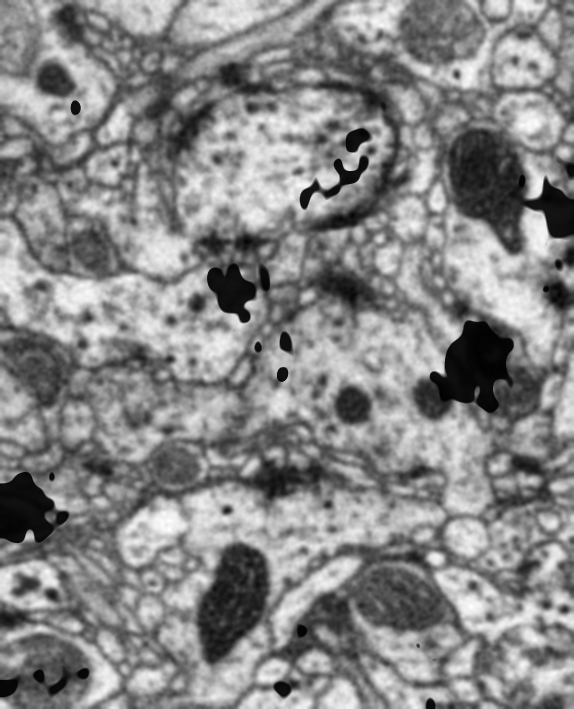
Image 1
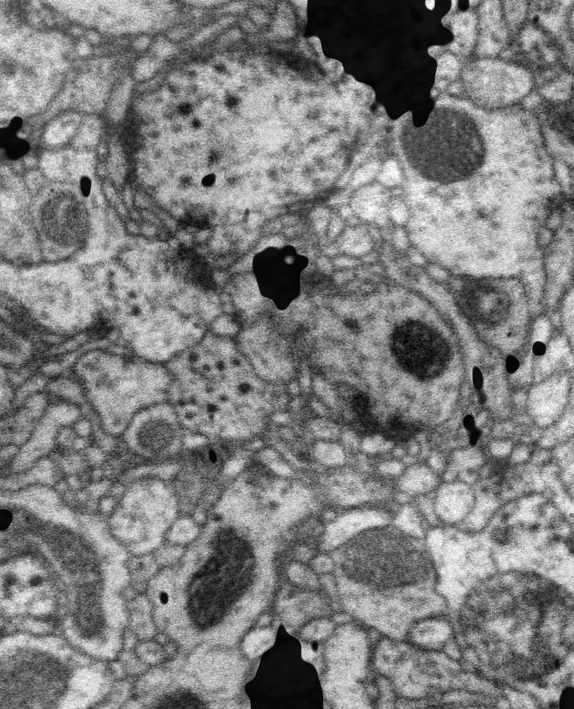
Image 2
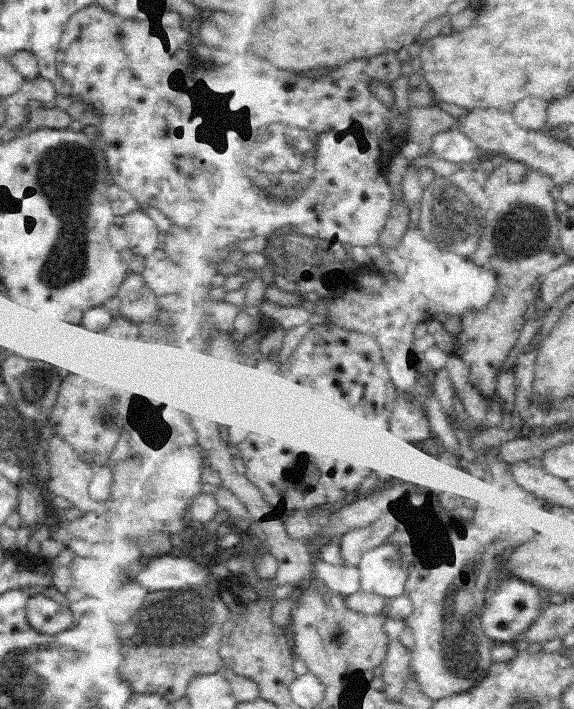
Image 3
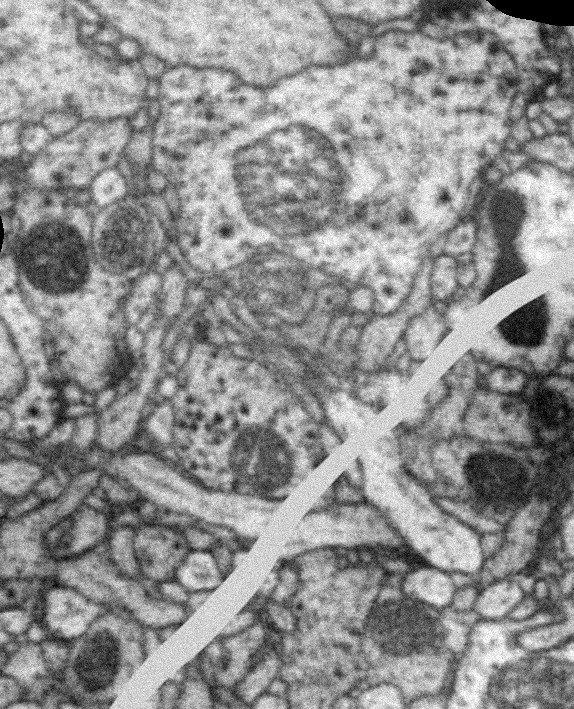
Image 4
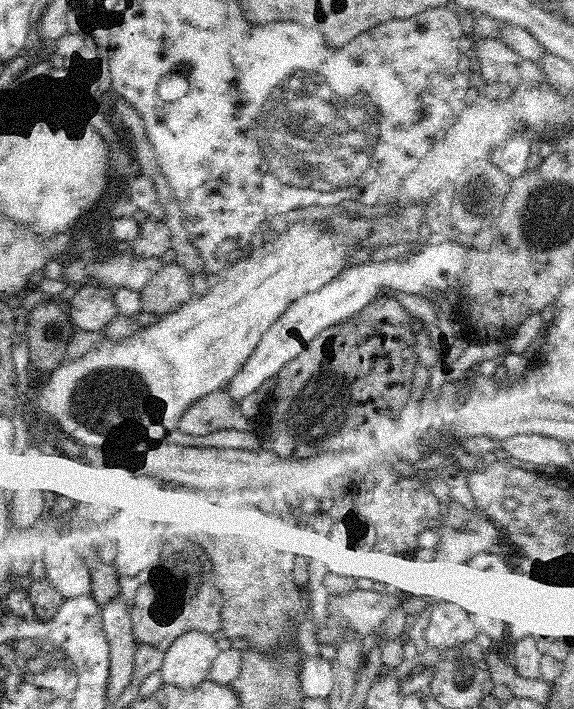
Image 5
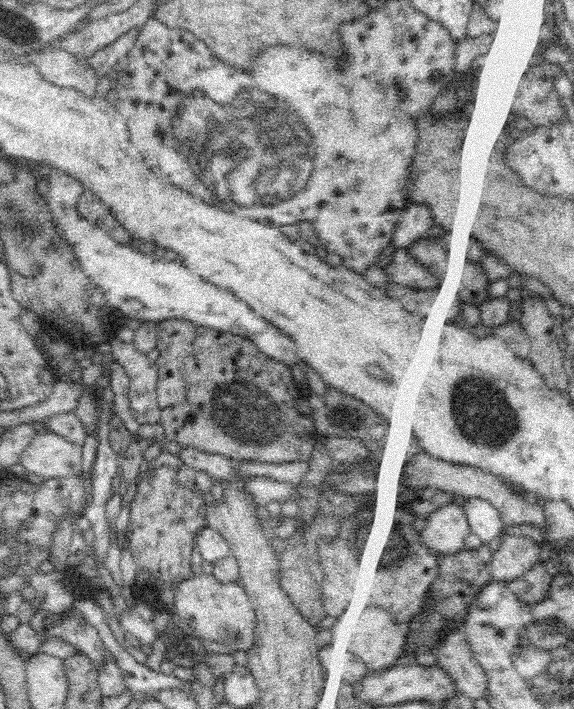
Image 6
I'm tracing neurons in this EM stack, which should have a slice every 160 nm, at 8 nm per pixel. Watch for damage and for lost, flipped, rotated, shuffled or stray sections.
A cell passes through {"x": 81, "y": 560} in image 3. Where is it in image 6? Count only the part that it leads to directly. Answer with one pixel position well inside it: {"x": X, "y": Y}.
{"x": 516, "y": 556}

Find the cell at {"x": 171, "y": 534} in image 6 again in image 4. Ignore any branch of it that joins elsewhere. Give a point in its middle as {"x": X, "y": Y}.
{"x": 160, "y": 550}

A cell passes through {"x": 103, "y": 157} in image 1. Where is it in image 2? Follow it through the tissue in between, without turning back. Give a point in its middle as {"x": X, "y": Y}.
{"x": 162, "y": 300}

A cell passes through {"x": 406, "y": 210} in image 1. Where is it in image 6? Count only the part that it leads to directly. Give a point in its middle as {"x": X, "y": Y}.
{"x": 470, "y": 282}

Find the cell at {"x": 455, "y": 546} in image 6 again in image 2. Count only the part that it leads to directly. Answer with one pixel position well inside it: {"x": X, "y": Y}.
{"x": 349, "y": 524}

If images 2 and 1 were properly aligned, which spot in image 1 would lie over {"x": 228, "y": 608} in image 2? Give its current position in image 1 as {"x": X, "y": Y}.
{"x": 238, "y": 633}

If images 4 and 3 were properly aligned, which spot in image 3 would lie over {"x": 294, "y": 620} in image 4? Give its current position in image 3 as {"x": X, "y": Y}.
{"x": 288, "y": 599}

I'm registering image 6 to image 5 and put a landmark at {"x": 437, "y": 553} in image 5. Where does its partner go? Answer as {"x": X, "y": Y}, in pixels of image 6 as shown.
{"x": 126, "y": 565}

